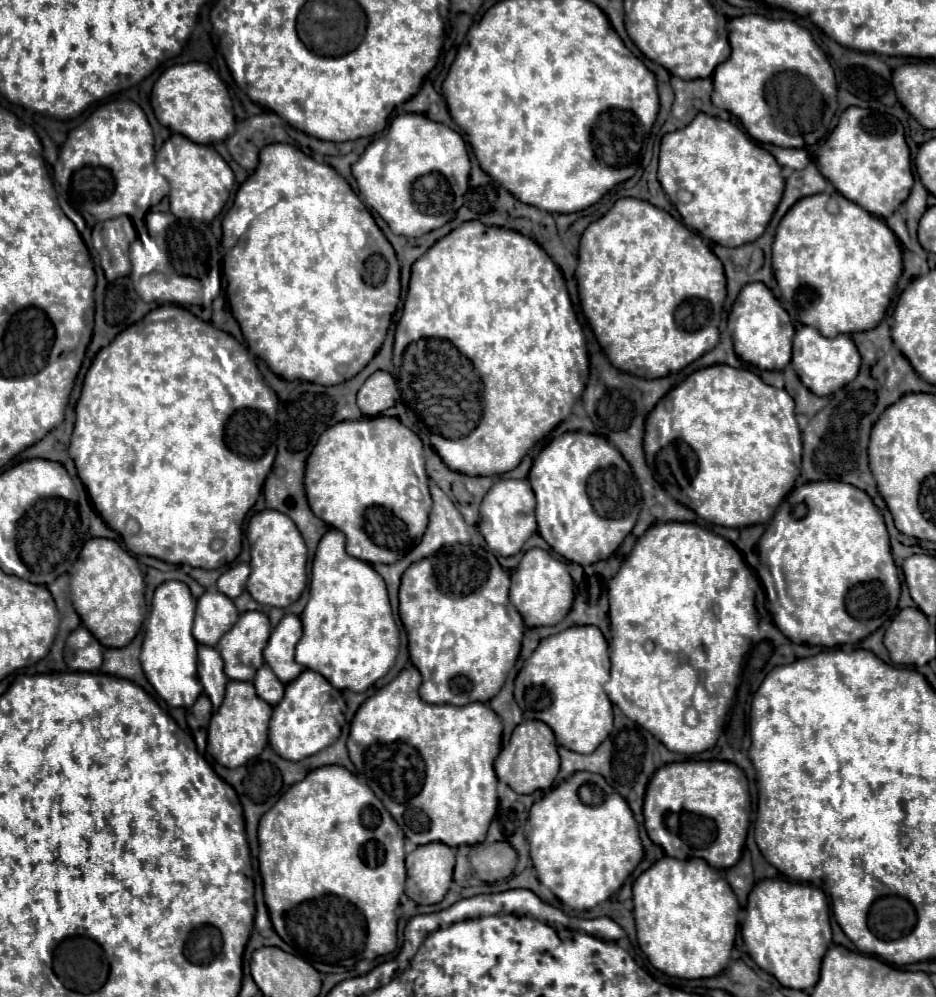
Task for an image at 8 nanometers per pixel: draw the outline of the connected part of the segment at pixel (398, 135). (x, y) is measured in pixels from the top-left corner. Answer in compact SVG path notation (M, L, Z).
M398 114L390 122L388 130L378 140L368 144L366 152L352 166L352 174L358 182L358 190L366 206L376 210L394 234L416 238L450 222L458 208L464 204L470 176L470 158L466 152L466 142L452 128L422 114Z

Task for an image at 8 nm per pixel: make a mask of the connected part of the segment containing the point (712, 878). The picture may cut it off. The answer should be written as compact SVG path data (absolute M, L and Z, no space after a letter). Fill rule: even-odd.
M664 856L646 872L642 872L634 882L634 920L638 930L638 944L656 970L674 978L710 978L728 966L739 929L739 910L738 900L730 884L702 858L678 860Z

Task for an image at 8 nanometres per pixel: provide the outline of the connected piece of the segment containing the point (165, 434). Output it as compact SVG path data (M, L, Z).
M158 306L140 322L136 322L136 326L128 326L128 330L120 332L92 360L92 366L84 378L80 400L76 404L76 426L72 432L70 456L96 512L112 530L116 530L124 538L130 552L154 556L168 564L190 564L208 570L220 568L234 562L234 558L240 554L244 518L256 504L262 484L272 468L276 456L276 408L276 392L264 382L264 378L260 384L260 372L254 358L236 338L232 338L224 330L218 330L210 322L196 318L192 312L180 306Z

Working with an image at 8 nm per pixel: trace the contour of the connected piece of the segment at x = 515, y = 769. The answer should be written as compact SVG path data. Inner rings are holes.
M528 720L514 728L510 744L502 748L496 762L496 776L500 782L508 784L518 794L532 794L534 790L544 790L554 784L554 778L560 768L558 750L554 744L554 732L540 720Z

